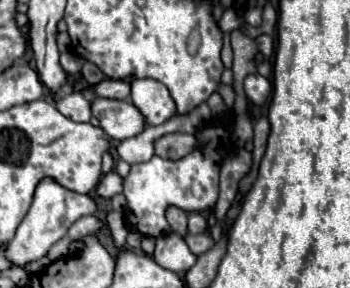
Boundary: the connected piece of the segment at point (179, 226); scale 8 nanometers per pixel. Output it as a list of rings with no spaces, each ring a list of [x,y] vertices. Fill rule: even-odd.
[[[171,206],[171,210],[167,210],[167,222],[173,232],[177,232],[179,236],[187,236],[187,212]]]

